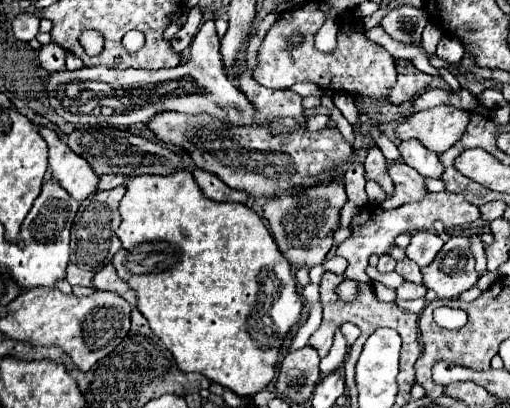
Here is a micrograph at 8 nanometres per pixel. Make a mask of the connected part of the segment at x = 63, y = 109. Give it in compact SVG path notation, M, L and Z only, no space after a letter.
M213 21L199 25L197 35L191 41L189 61L175 69L143 71L143 69L107 69L107 67L83 67L79 71L59 71L49 77L47 83L49 101L53 109L69 123L75 125L107 125L127 127L133 123L147 123L157 113L177 111L187 115L209 115L225 119L233 125L251 125L255 121L255 105L243 97L243 93L227 77L221 53L219 37Z

